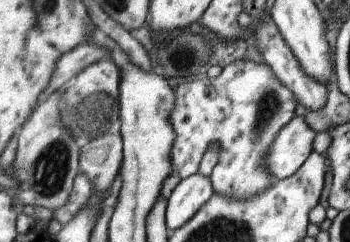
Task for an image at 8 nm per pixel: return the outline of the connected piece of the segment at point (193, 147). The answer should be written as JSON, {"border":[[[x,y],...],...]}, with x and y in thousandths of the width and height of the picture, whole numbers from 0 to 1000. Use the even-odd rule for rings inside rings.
{"border":[[[671,248],[637,277],[620,318],[557,322],[497,368],[497,450],[489,475],[503,574],[494,591],[494,715],[514,740],[563,711],[583,624],[603,587],[626,595],[620,674],[600,715],[600,760],[614,802],[666,826],[709,826],[757,789],[783,752],[754,678],[754,649],[791,545],[834,492],[846,409],[757,260]]]}

